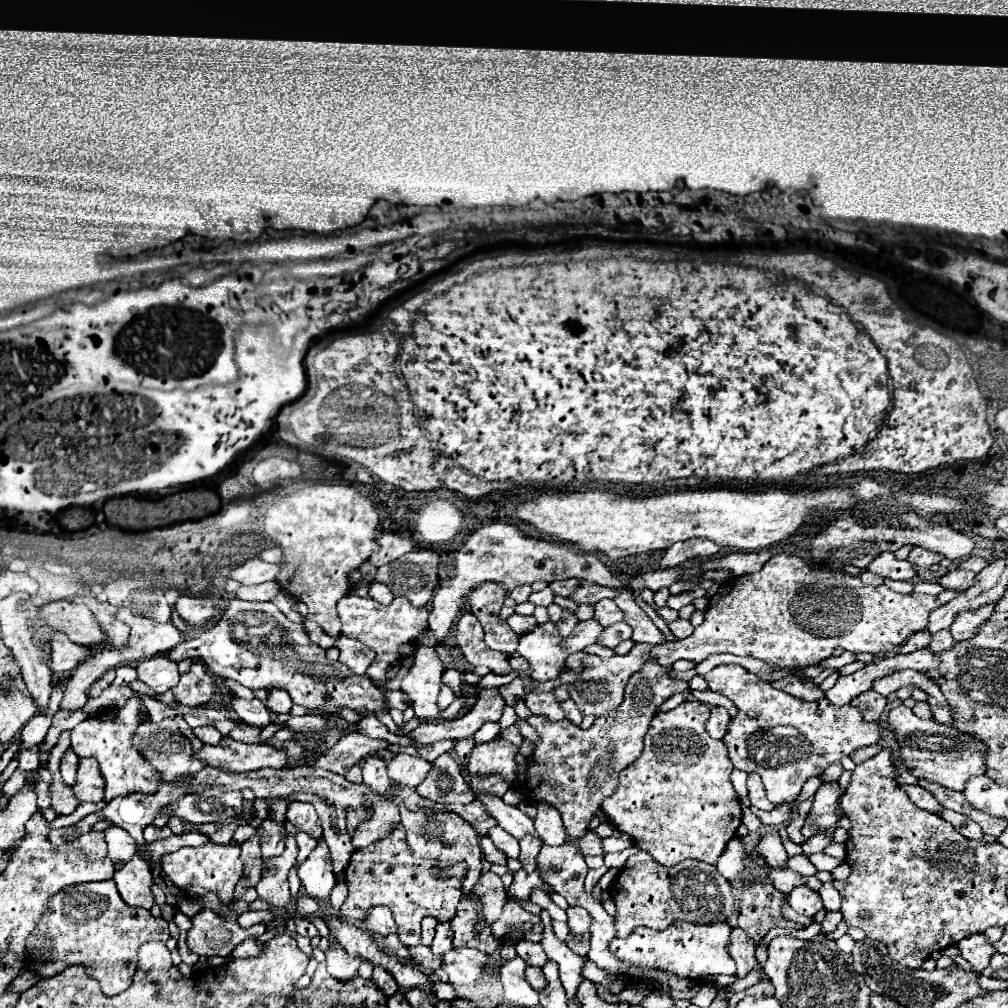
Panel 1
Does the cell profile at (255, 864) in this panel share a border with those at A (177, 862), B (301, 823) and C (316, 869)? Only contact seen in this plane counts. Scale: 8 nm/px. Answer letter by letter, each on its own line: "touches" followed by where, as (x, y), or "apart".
A: touches (241, 861)
B: apart
C: apart

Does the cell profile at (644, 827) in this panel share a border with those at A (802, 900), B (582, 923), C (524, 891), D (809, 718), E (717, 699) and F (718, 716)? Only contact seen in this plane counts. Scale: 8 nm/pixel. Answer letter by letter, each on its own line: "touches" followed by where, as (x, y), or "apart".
A: apart
B: apart
C: apart
D: touches (727, 753)
E: touches (701, 701)
F: touches (707, 730)

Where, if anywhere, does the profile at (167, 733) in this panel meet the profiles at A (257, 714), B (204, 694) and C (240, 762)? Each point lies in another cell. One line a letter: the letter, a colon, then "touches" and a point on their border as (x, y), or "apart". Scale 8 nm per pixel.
A: apart
B: apart
C: touches (198, 759)

